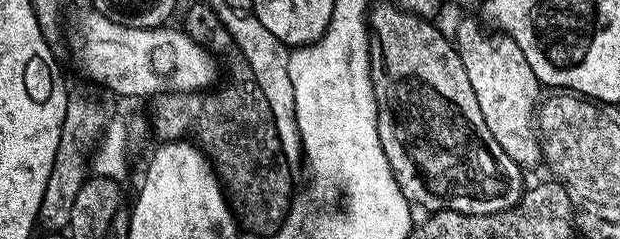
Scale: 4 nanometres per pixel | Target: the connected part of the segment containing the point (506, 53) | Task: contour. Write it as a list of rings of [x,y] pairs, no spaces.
[[[466,18],[456,29],[456,50],[482,107],[486,127],[490,127],[490,135],[494,135],[498,147],[502,147],[502,151],[506,151],[506,155],[510,155],[510,159],[522,167],[539,166],[542,154],[538,125],[534,118],[542,97],[541,78],[528,57],[522,55],[522,47],[518,47],[512,37],[503,31],[488,29],[483,29],[474,18]]]

